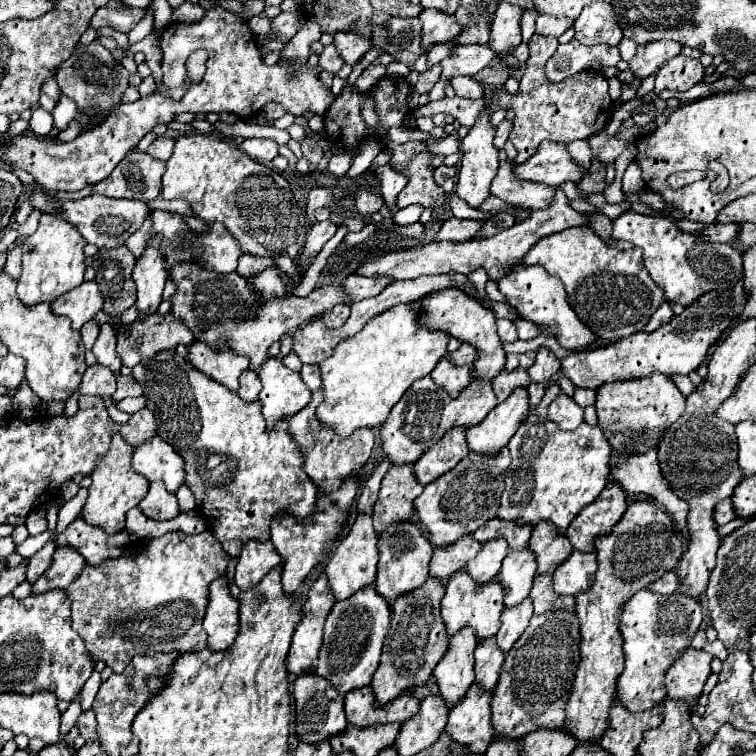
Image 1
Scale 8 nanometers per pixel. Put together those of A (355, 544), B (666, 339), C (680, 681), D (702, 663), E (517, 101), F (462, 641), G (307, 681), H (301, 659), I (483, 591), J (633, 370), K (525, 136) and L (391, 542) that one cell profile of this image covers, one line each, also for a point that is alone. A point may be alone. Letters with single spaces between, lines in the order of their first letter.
A
B J
C D
E K
F
G
H
I
L

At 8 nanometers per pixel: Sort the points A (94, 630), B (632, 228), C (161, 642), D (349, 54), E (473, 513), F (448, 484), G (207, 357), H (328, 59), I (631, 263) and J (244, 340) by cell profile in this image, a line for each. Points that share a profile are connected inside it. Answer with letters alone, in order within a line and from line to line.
A C
B
D
E F
G
H
I
J

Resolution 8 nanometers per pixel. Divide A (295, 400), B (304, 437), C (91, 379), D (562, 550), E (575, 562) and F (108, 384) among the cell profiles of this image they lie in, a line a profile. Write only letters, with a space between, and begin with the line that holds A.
A
B
C F
D
E

